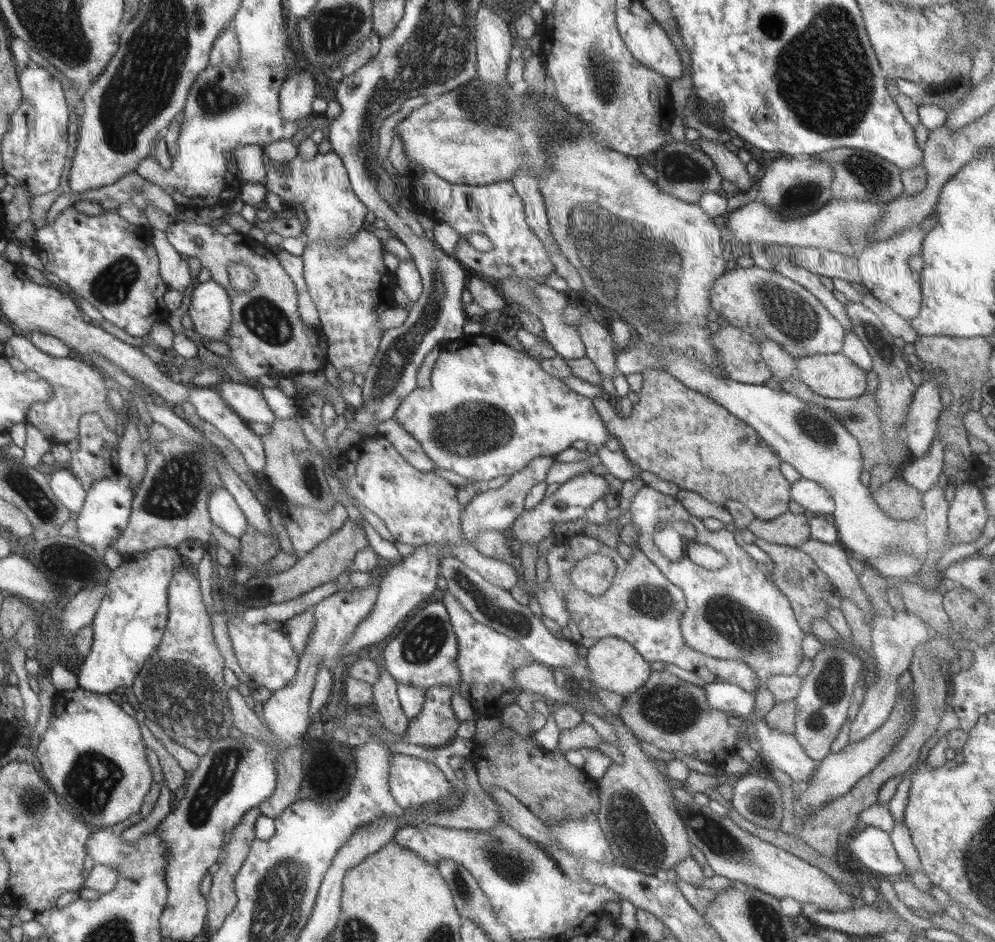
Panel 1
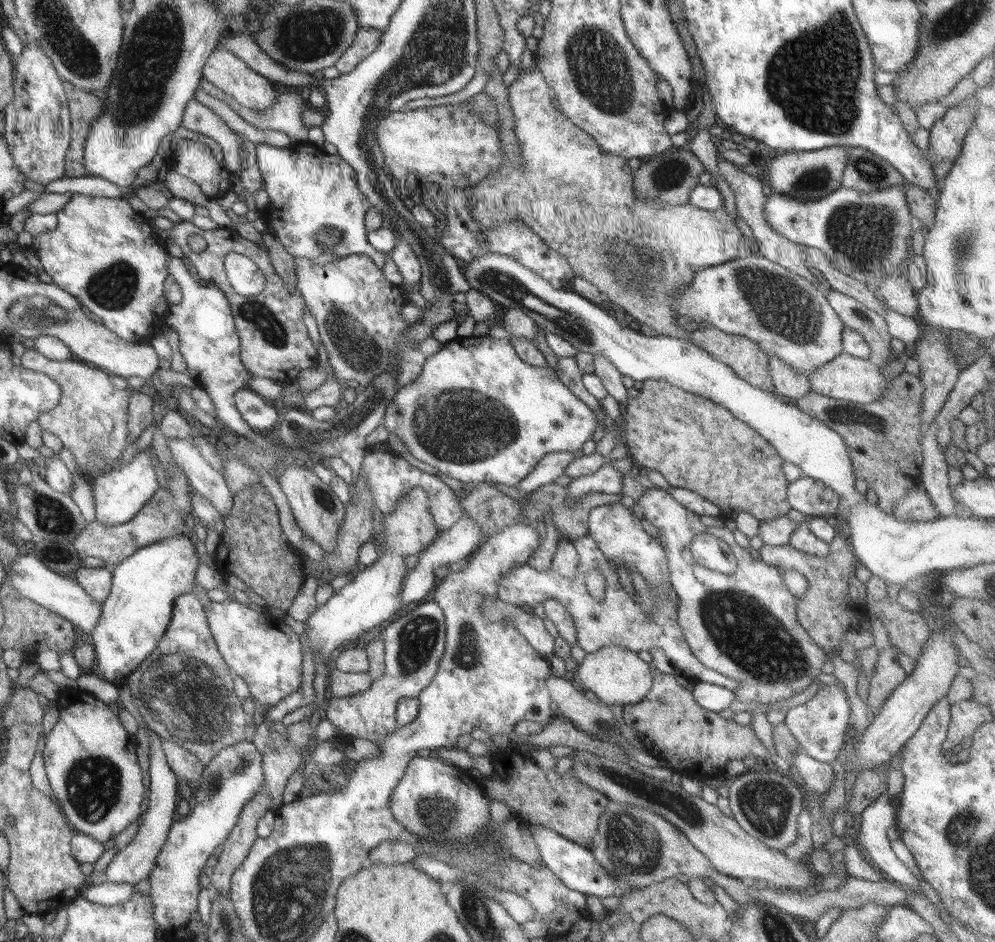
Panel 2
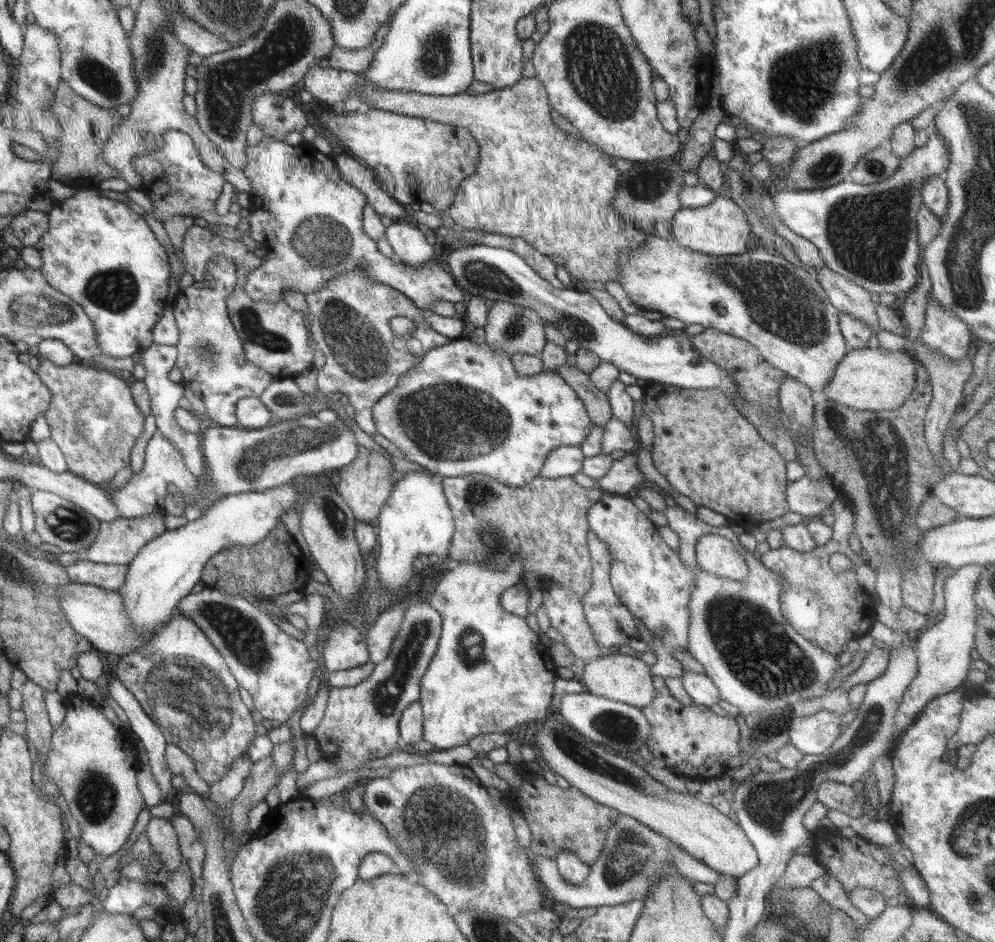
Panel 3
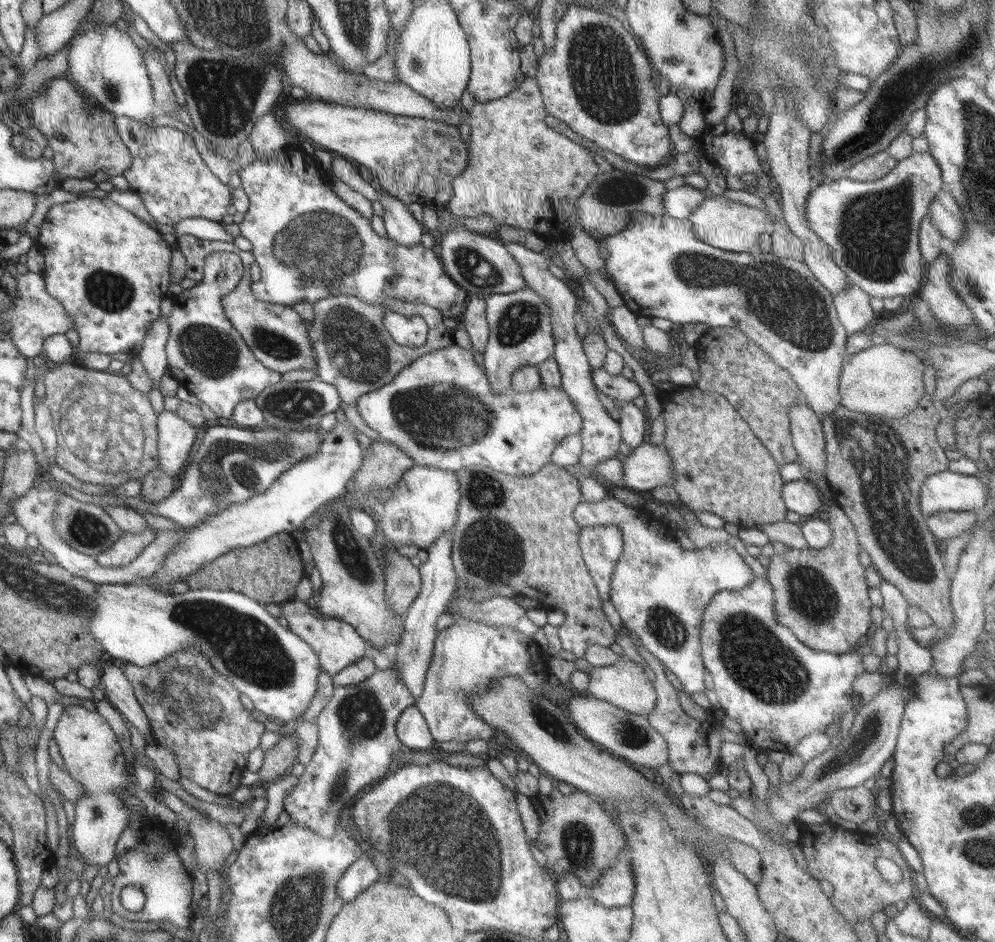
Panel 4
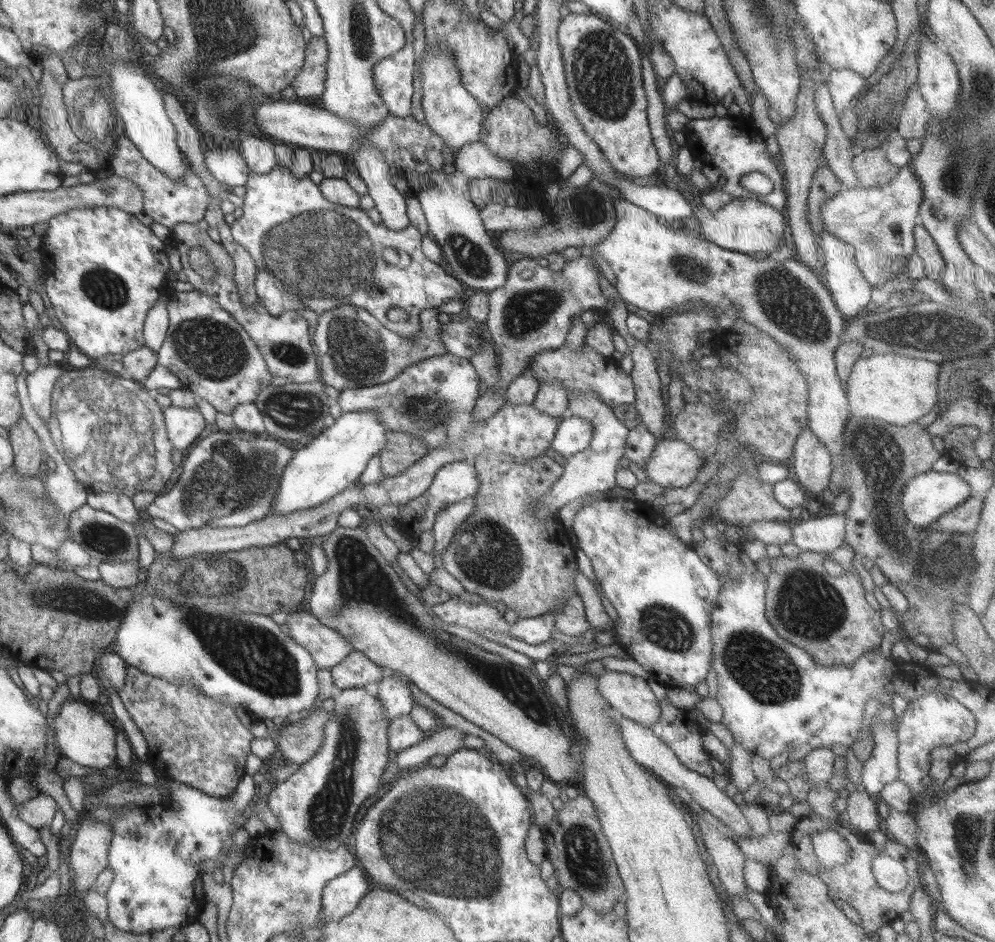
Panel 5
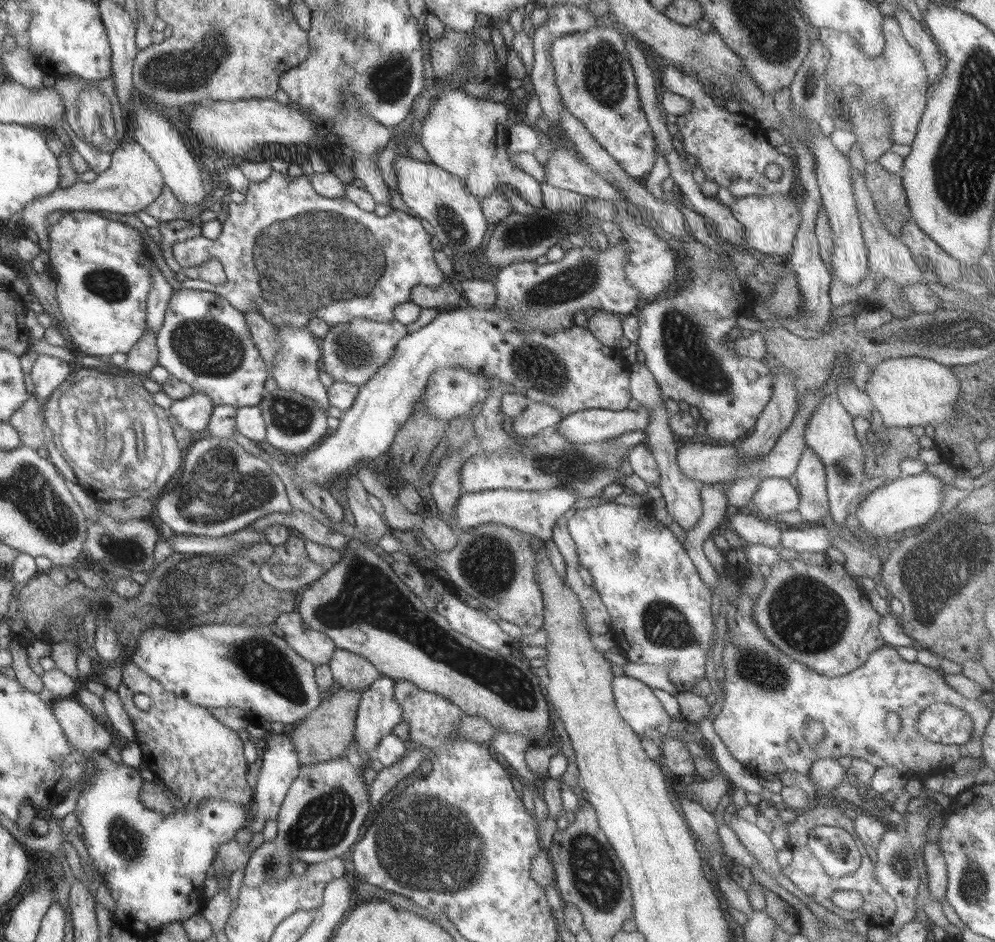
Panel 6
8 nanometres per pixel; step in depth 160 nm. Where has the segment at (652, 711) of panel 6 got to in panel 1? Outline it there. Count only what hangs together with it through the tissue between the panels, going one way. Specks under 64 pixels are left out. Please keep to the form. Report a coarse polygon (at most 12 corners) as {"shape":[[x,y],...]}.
{"shape":[[606,637],[586,654],[588,687],[626,698],[649,679],[628,642]]}

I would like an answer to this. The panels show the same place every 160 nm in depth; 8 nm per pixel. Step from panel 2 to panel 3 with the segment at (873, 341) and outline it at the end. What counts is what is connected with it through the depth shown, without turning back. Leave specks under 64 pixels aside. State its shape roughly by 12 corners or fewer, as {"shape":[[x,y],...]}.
{"shape":[[830,267],[816,279],[840,313],[881,326],[874,295]]}

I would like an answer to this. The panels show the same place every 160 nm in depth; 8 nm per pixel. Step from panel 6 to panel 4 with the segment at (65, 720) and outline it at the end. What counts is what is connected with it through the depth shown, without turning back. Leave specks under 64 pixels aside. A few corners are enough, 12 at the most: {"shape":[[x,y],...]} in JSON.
{"shape":[[64,708],[53,737],[85,788],[71,846],[88,866],[116,856],[128,824],[126,760],[109,722]]}

